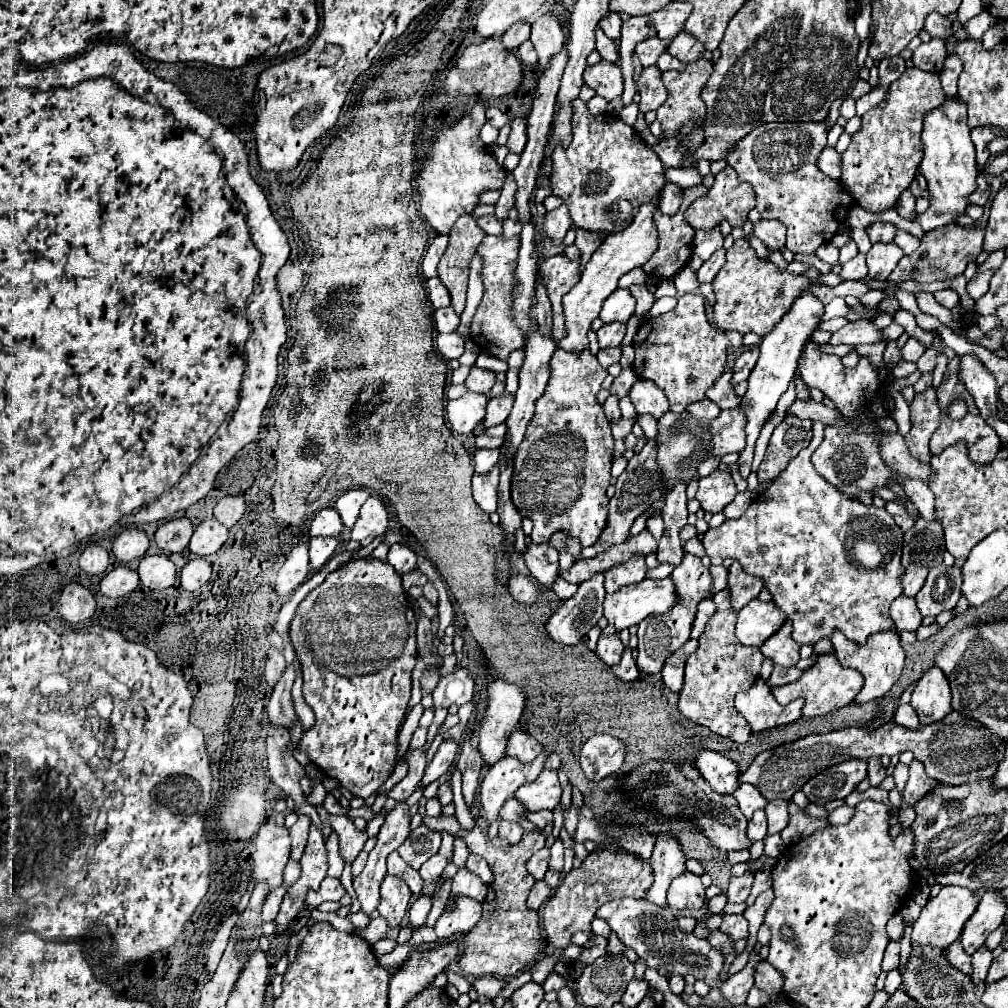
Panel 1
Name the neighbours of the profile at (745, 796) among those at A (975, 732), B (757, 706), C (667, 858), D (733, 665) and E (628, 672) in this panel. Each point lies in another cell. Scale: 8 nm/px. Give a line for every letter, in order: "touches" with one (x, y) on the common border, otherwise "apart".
A: touches (757, 790)
B: apart
C: apart
D: apart
E: apart

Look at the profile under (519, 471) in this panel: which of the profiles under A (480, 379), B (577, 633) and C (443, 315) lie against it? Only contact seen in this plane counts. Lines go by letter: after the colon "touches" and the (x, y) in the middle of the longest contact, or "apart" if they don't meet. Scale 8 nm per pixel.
A: apart
B: apart
C: apart

